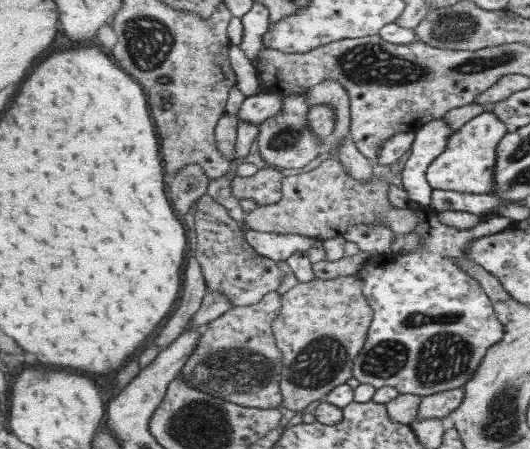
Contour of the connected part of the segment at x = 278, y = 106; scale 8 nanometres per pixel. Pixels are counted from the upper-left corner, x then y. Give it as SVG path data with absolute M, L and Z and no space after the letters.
M262 91L256 95L251 95L240 108L237 118L260 126L283 110L284 97L277 92Z

